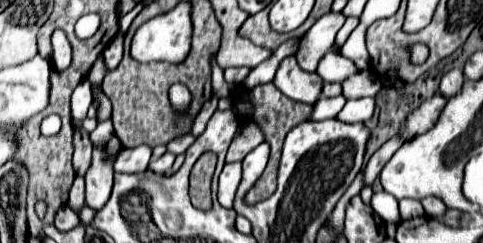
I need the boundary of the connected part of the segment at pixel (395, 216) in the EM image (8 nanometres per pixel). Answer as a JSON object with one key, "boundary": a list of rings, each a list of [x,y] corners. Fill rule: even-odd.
{"boundary":[[[378,191],[372,195],[372,207],[374,211],[378,211],[378,215],[382,215],[382,221],[388,223],[398,223],[400,221],[400,213],[398,213],[398,199],[386,191]]]}

